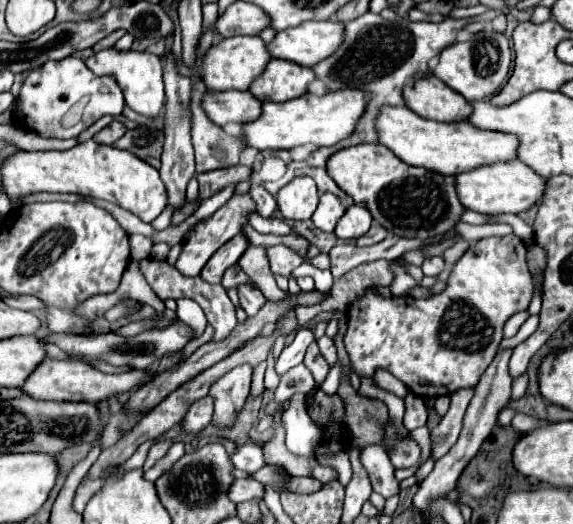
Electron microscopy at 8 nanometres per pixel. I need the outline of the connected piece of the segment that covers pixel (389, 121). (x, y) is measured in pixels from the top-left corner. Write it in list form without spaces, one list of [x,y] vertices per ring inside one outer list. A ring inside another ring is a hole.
[[[385,106],[385,110],[381,110],[377,118],[377,130],[381,144],[387,146],[393,154],[397,154],[403,162],[411,166],[423,166],[427,170],[445,176],[459,176],[485,164],[517,160],[517,150],[519,150],[519,138],[515,134],[481,130],[469,122],[459,122],[459,124],[433,122],[417,116],[405,106],[401,108]]]

